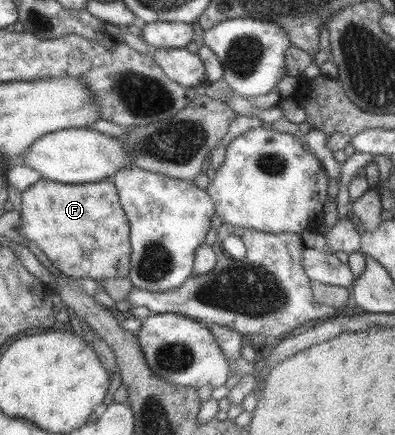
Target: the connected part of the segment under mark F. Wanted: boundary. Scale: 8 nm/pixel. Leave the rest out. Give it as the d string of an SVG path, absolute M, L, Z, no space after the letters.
M111 177L102 182L62 184L40 178L22 191L20 228L64 276L103 280L127 277L130 269L129 224Z

